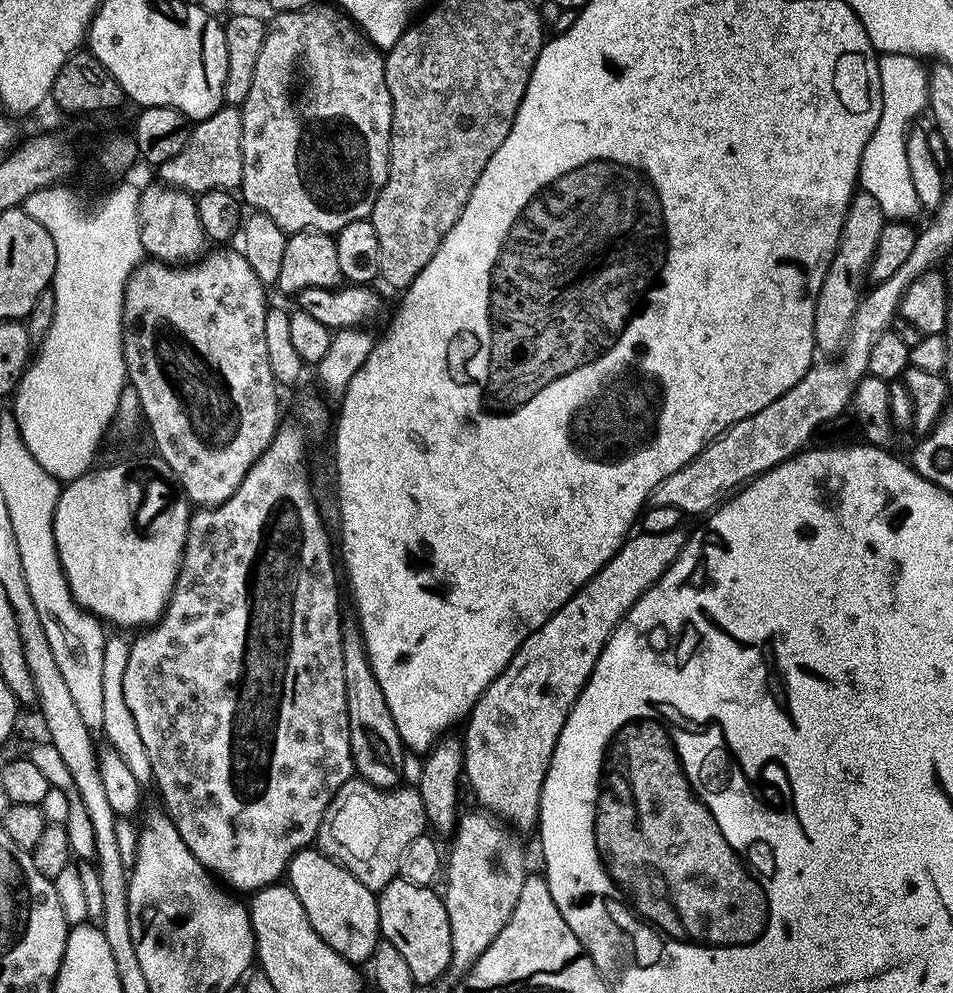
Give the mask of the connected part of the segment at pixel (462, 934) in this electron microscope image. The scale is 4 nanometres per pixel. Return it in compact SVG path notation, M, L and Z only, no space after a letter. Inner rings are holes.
M483 811L480 812L472 812L469 816L461 815L459 817L458 827L454 833L456 841L452 844L452 853L449 856L447 853L446 856L448 889L443 889L442 899L450 922L451 971L456 974L467 972L472 967L472 963L484 953L486 946L490 946L490 942L494 942L494 938L498 938L502 926L506 926L506 922L518 902L518 893L522 890L522 882L526 875L524 852L516 845L515 838L502 825L495 824L492 821L495 819L491 815L485 814Z

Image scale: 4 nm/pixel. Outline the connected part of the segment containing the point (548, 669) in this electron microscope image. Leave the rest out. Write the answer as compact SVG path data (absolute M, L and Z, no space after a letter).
M680 530L659 534L639 534L625 539L621 549L584 585L571 596L548 621L531 634L525 635L516 655L507 668L484 689L467 717L468 733L462 736L464 753L463 775L472 792L485 804L489 813L501 812L516 824L535 825L540 811L540 792L544 788L544 775L552 763L552 751L556 739L568 720L568 713L576 703L580 689L588 683L588 677L596 666L596 660L604 651L608 637L616 631L616 625L628 614L628 609L668 571L669 564L680 554L686 543Z

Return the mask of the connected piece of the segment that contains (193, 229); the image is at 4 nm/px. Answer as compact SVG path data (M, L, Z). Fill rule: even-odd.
M145 187L140 193L138 219L144 251L153 261L173 266L179 265L179 260L195 261L205 251L206 245L196 209L197 197L183 188L159 187Z

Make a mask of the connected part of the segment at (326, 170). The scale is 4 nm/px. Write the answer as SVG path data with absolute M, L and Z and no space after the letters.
M311 6L300 12L282 12L275 17L264 37L264 45L256 63L254 82L250 94L244 100L242 118L242 154L244 155L244 177L239 186L242 200L257 213L269 216L285 234L293 232L341 232L350 222L371 217L374 202L388 181L388 158L392 150L392 95L386 86L384 56L363 32L360 25L347 12L335 7L318 8Z

